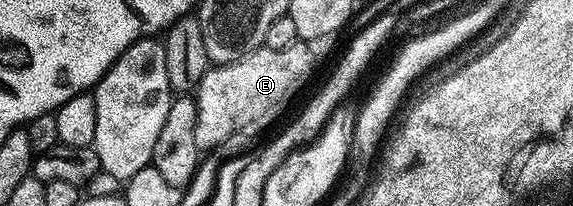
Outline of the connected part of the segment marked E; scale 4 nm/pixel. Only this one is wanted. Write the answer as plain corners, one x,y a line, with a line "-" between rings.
306,42
284,46
284,50
263,46
230,64
207,68
196,89
196,146
199,153
210,152
232,134
240,131
258,134
261,128
268,127
309,82
314,72
314,52
310,48
313,47

